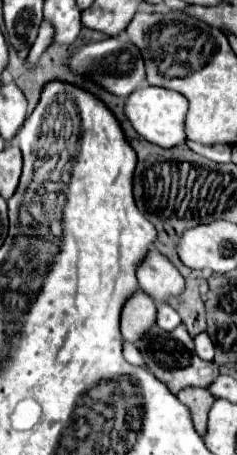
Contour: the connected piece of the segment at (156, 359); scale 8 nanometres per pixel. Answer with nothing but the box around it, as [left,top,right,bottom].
[139,325,219,395]

